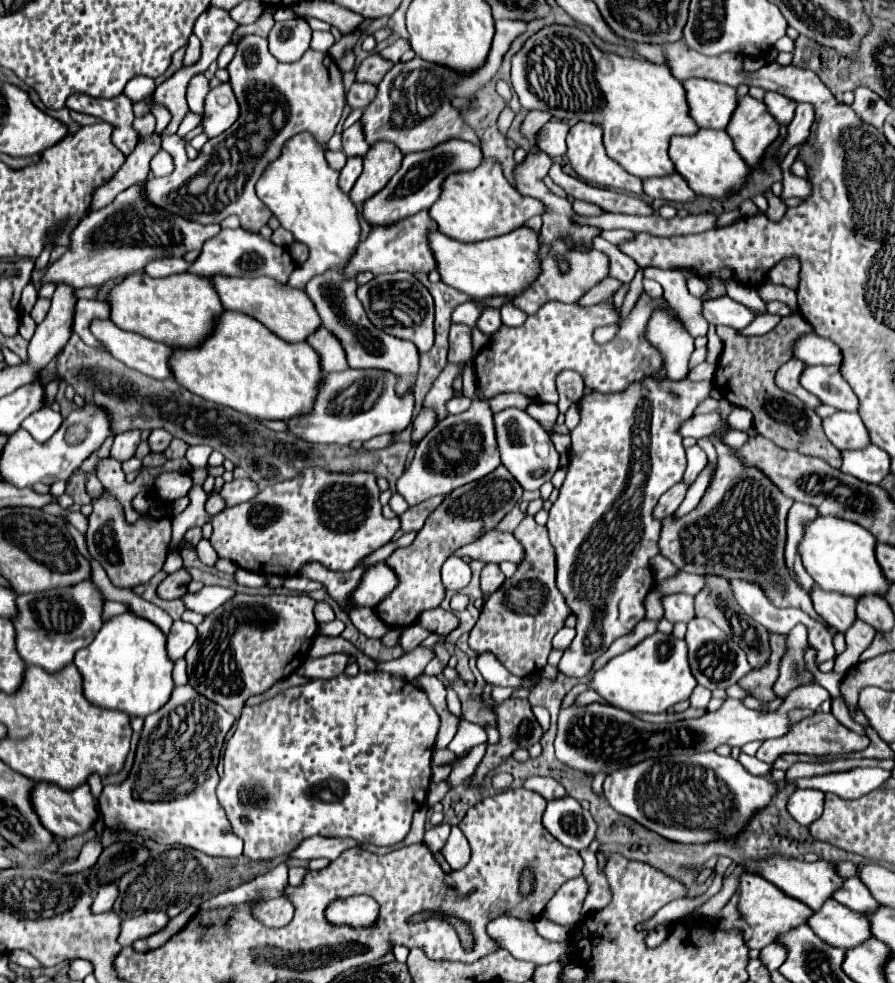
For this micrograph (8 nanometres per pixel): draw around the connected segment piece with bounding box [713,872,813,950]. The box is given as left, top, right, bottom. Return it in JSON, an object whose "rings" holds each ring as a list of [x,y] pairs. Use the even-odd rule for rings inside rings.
{"rings":[[[743,872],[739,876],[739,886],[733,894],[733,898],[723,906],[723,910],[713,918],[713,924],[721,930],[739,930],[743,934],[743,942],[747,948],[761,950],[767,944],[771,944],[781,932],[787,932],[799,924],[807,924],[807,918],[813,914],[813,910],[799,900],[793,900],[785,892],[781,892],[777,886],[767,882],[761,876]]]}

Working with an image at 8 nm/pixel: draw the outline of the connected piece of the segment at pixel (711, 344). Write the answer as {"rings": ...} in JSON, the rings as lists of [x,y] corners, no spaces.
{"rings":[[[709,324],[709,330],[707,333],[707,362],[717,364],[719,356],[721,355],[723,344],[720,338],[716,334],[715,326]]]}

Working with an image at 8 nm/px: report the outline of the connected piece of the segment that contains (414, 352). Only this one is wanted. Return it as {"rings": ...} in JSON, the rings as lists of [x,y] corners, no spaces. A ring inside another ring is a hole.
{"rings":[[[327,270],[325,274],[313,278],[305,292],[313,300],[323,324],[341,340],[347,360],[351,368],[379,368],[393,372],[397,376],[397,396],[405,396],[407,392],[415,390],[417,372],[419,372],[419,350],[407,340],[397,340],[379,328],[375,328],[369,318],[365,316],[365,310],[361,308],[361,302],[355,296],[357,284],[355,280],[343,280],[339,272]]]}

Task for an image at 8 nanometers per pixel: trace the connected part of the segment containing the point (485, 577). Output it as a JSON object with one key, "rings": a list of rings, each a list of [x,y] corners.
{"rings":[[[485,564],[485,568],[481,570],[481,590],[485,596],[493,594],[501,584],[503,584],[505,576],[499,570],[499,564]]]}

